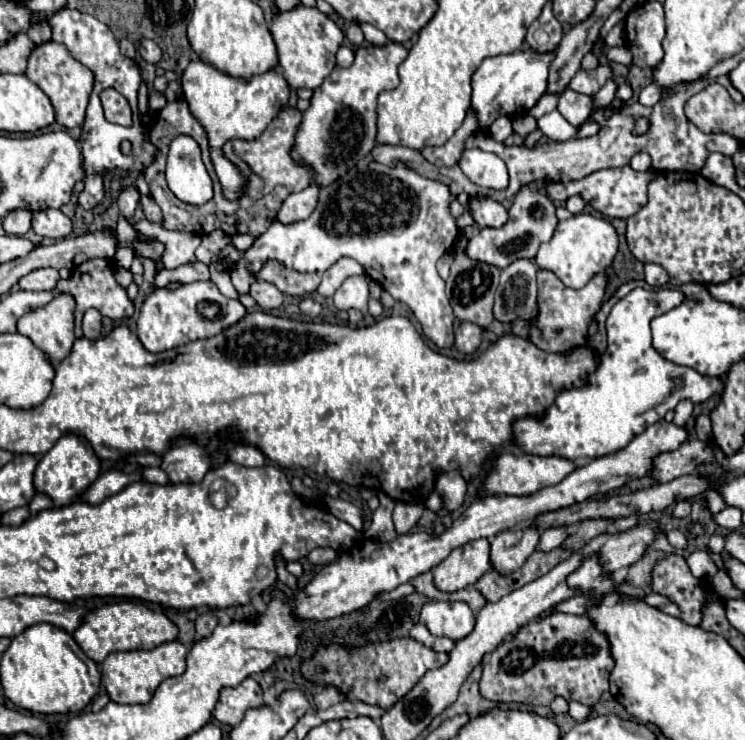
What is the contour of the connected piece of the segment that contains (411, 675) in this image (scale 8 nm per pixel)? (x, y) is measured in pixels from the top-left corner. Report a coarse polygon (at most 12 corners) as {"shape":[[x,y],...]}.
{"shape":[[411,637],[299,663],[319,687],[393,707],[447,653]]}

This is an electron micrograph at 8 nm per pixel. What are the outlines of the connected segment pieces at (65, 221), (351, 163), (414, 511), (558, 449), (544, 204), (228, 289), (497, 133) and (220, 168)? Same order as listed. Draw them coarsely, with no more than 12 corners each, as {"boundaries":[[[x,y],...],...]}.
{"boundaries":[[[41,209],[31,215],[37,235],[63,239],[71,219],[61,209]],[[401,43],[361,45],[313,91],[291,157],[331,185],[371,153]],[[399,501],[393,511],[399,535],[419,521],[423,505]],[[633,289],[609,347],[543,417],[513,421],[529,455],[597,459],[627,447],[719,379],[663,359],[649,323],[679,291]],[[521,187],[501,229],[481,229],[465,253],[505,269],[553,237],[553,201]],[[209,265],[210,280],[227,298],[238,298],[229,272]],[[499,117],[489,133],[495,141],[505,141],[513,133],[511,119]],[[191,61],[181,91],[209,137],[227,199],[246,179],[224,158],[233,139],[255,139],[287,105],[279,71],[247,83]]]}

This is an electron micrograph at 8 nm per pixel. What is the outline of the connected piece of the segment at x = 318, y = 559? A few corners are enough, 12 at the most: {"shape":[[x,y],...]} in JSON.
{"shape":[[330,547],[311,551],[307,559],[313,566],[324,566],[338,558]]}

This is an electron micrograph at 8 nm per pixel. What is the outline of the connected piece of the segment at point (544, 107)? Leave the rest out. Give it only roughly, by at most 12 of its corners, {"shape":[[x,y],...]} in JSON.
{"shape":[[543,95],[531,113],[535,119],[557,107],[559,95]]}

